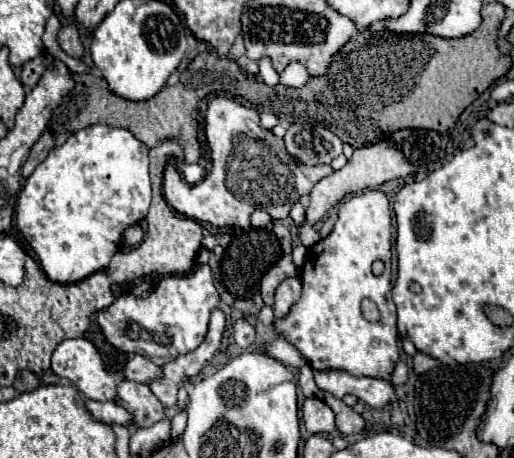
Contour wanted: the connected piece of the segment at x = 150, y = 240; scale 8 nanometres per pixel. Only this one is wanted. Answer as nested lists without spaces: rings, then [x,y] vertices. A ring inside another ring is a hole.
[[[163,141],[159,147],[149,151],[149,173],[151,173],[151,187],[153,187],[153,201],[151,201],[151,209],[145,217],[147,221],[147,233],[143,237],[143,241],[127,251],[127,253],[117,253],[113,255],[109,267],[107,267],[107,274],[111,277],[111,281],[116,284],[133,281],[141,275],[149,275],[149,273],[161,273],[161,275],[183,275],[189,273],[195,265],[195,255],[197,249],[201,247],[201,225],[195,223],[189,217],[183,217],[179,213],[175,213],[175,209],[171,209],[169,203],[165,203],[163,197],[163,173],[165,167],[169,163],[175,163],[183,181],[187,183],[197,183],[203,175],[205,175],[205,167],[193,163],[187,165],[183,163],[183,151],[175,141]]]

